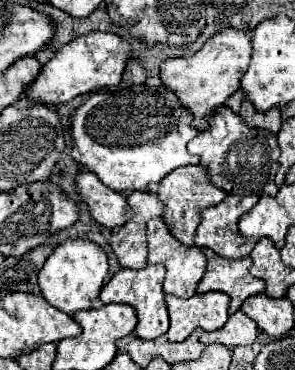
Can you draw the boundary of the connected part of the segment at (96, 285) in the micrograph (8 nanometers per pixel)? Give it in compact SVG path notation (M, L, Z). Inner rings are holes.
M69 239L53 249L47 257L43 269L39 271L39 287L41 295L47 303L61 309L67 315L73 315L81 309L91 309L91 299L99 297L101 287L105 283L109 265L105 251L87 239Z

